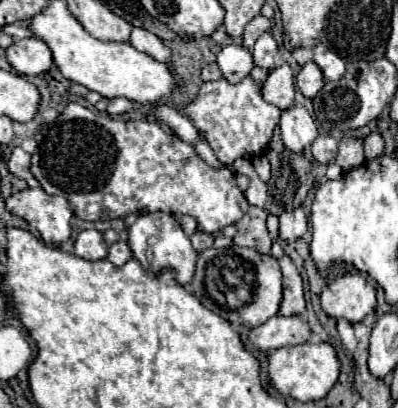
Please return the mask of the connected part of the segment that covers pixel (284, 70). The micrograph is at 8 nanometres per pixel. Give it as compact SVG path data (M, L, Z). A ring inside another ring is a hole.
M288 63L270 71L262 85L262 97L266 103L276 105L280 111L286 111L286 107L294 105L294 73Z

